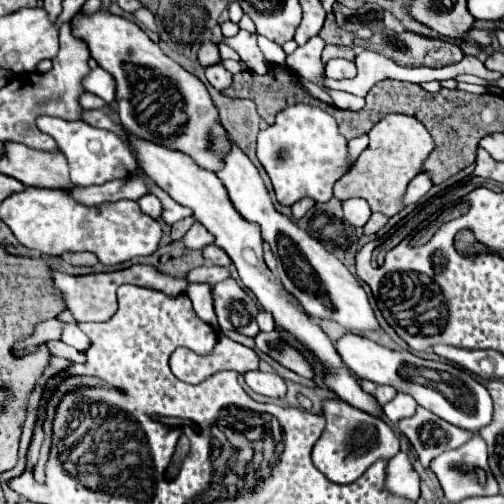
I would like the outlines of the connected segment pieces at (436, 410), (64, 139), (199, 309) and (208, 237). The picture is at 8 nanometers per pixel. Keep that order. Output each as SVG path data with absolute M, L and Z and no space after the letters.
M346 333L336 341L336 351L348 365L348 369L354 371L360 379L372 381L376 385L390 385L400 393L408 393L416 399L418 405L456 427L476 433L480 431L480 427L492 421L492 399L488 389L460 367L444 361L420 359L410 351L392 351L352 333Z
M48 115L38 117L36 127L42 133L50 135L56 141L58 149L68 157L70 177L72 177L74 185L84 185L84 187L102 185L104 181L130 177L136 171L136 161L134 161L132 153L128 151L124 141L112 131L96 129L84 121L66 121L66 119L48 117Z
M188 283L186 291L192 305L194 305L194 311L196 315L206 321L208 325L212 325L213 328L218 327L217 317L214 311L214 305L212 305L212 287L206 285L206 283Z
M196 221L190 227L190 231L184 235L184 243L188 249L204 249L204 245L214 243L214 237L212 237L212 233L208 233L208 229L202 223Z

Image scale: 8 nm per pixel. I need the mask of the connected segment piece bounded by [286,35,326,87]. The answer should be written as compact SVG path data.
M316 35L316 37L312 37L306 45L298 47L294 53L290 53L290 55L286 57L288 67L290 67L296 75L300 75L300 77L316 83L318 87L320 87L322 81L324 81L324 67L322 67L322 61L320 61L320 55L322 55L324 45L326 45L326 43Z

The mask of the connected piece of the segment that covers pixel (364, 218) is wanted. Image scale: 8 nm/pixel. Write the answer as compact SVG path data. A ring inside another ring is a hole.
M350 199L350 201L344 201L342 203L344 207L344 217L350 225L354 227L364 227L372 215L368 203L364 199Z

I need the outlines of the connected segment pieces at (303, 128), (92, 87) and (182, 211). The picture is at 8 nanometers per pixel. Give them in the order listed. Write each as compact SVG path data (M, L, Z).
M304 103L286 107L276 115L274 125L258 133L256 157L272 181L276 201L288 207L304 197L330 201L334 183L356 163L348 157L348 141L340 135L336 119L320 107Z
M100 67L92 69L92 71L88 73L88 77L84 77L82 87L84 87L84 91L94 93L94 95L98 95L100 99L104 99L108 105L114 103L116 83L114 83L114 77L112 77L108 71L104 71L104 69L100 69Z
M146 179L146 183L148 183L148 187L150 187L150 191L162 201L162 207L164 207L164 213L162 213L162 219L168 223L168 225L172 225L172 223L176 223L176 221L180 221L180 219L186 219L186 217L192 217L192 211L188 209L188 207L182 207L182 205L178 205L168 193L164 193L164 191L160 191L160 187L156 187L154 183L150 183L148 179Z

